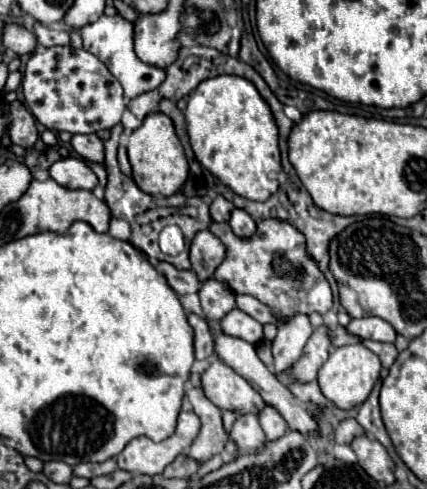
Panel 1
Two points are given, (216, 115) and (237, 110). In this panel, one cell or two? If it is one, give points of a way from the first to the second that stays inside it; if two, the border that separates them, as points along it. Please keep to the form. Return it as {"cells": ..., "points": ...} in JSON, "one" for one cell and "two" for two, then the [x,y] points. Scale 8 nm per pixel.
{"cells":"one","points":[[235,108]]}

